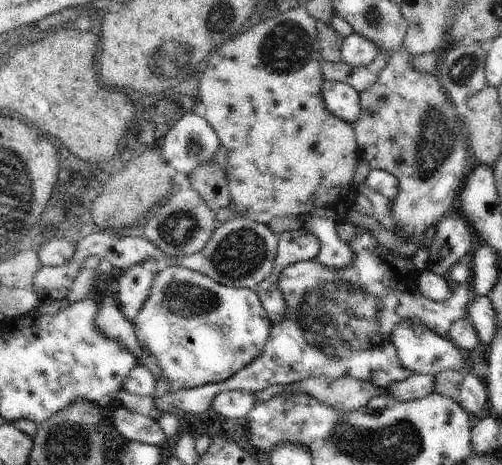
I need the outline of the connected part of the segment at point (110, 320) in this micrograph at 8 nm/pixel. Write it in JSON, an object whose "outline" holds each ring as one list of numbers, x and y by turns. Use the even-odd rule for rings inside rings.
{"outline":[[104,296,100,302,100,312,96,316,96,330,102,332,106,338,112,338,124,344,136,358,140,356,142,348,136,340,134,326,122,316,118,304,112,302,110,296]]}

